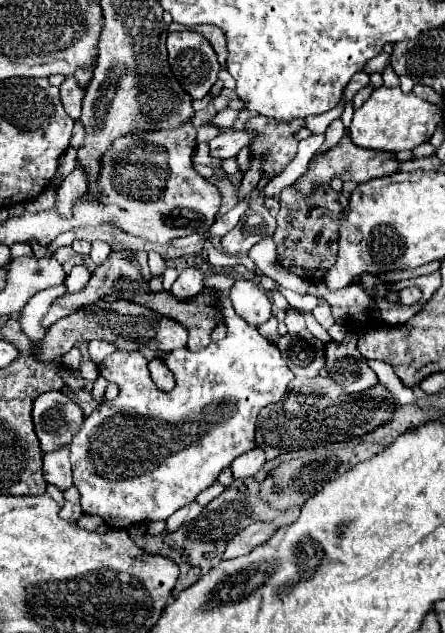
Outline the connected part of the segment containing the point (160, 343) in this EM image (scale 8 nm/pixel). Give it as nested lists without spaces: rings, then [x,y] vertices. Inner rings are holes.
[[[101,299],[89,307],[75,311],[69,317],[59,319],[55,325],[51,325],[51,329],[47,329],[47,335],[39,345],[41,351],[37,351],[37,353],[43,359],[51,359],[57,355],[65,355],[67,351],[71,351],[73,345],[79,345],[81,341],[89,343],[93,339],[113,343],[113,345],[117,345],[117,349],[125,349],[125,351],[139,351],[143,347],[149,347],[159,353],[171,353],[179,347],[185,347],[187,337],[189,337],[189,333],[179,321],[159,315],[149,307],[143,307],[143,305],[137,305],[131,301]]]

